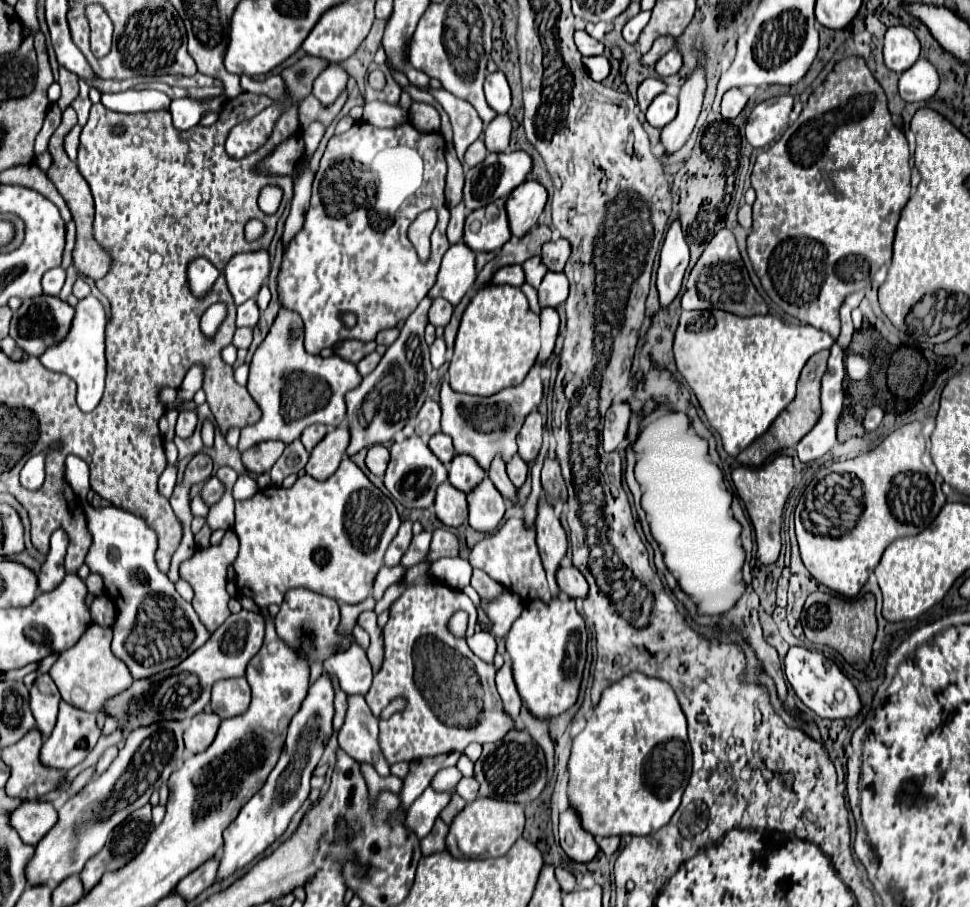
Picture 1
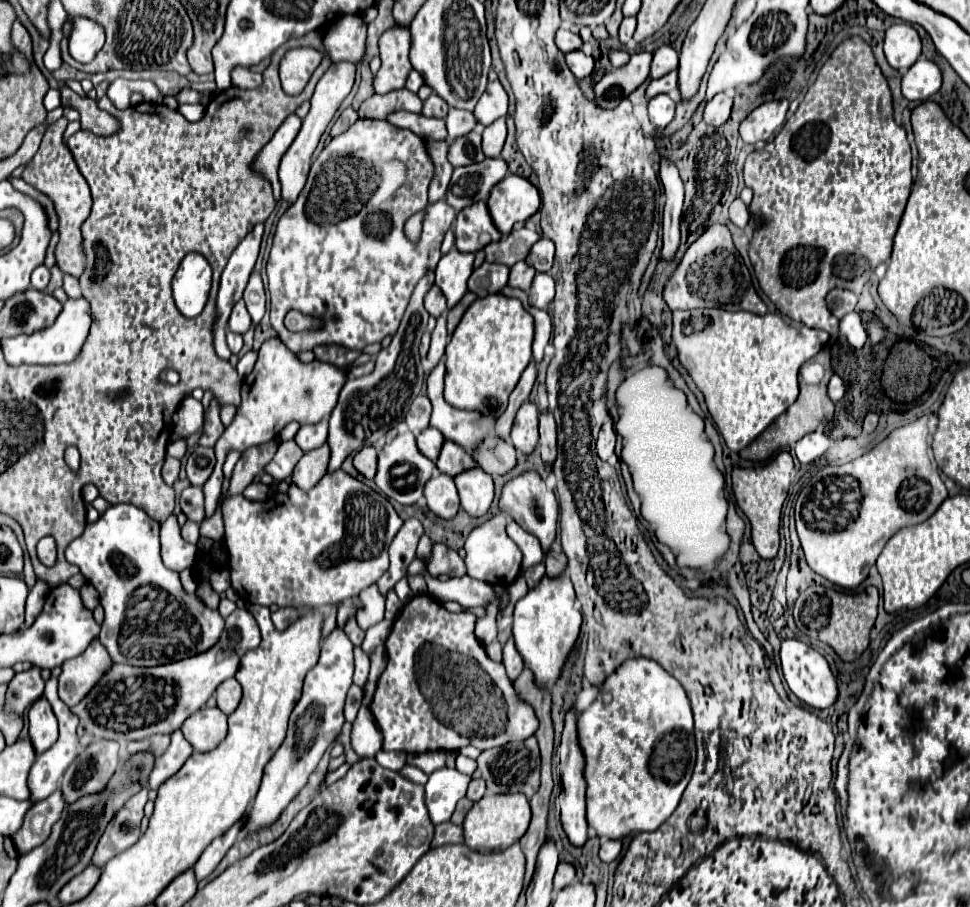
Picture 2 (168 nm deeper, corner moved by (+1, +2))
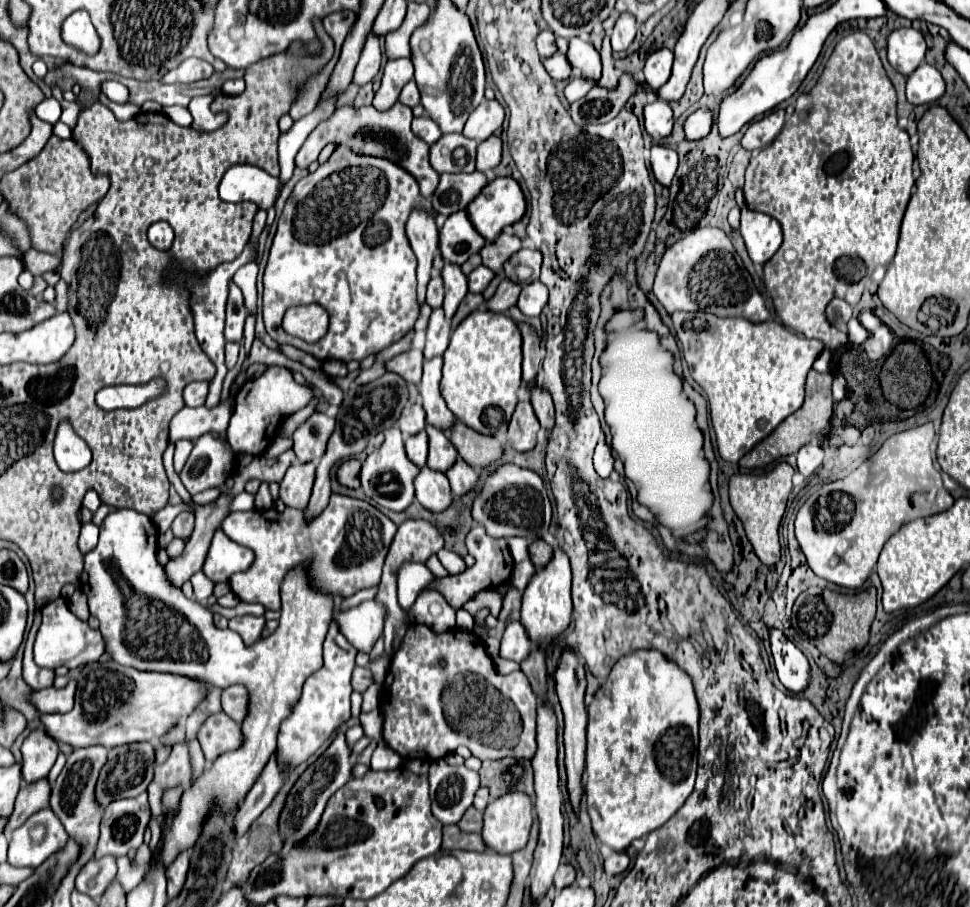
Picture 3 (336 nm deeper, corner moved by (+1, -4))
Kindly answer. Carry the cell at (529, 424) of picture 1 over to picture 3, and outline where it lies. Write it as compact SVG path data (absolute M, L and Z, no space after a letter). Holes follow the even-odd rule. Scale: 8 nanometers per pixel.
M518 402L510 426L508 426L508 444L518 452L528 452L536 446L536 432L540 424L532 410L530 402Z

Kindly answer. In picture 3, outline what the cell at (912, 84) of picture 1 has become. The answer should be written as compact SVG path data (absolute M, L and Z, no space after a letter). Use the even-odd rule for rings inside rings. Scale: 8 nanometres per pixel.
M924 62L908 76L906 96L914 106L936 102L942 94L944 94L944 78L934 66Z

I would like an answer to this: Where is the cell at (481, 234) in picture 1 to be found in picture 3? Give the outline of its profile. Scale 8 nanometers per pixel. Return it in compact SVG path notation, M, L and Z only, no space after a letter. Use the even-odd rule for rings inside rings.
M466 212L450 214L438 230L438 248L444 262L464 264L470 254L476 254L484 246L484 238L474 230Z

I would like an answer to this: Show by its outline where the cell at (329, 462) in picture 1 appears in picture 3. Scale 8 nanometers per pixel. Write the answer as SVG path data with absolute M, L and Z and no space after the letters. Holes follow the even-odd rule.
M294 464L288 468L286 476L280 482L280 494L278 498L288 508L306 508L306 502L310 500L310 490L314 484L314 470L316 466L310 464Z

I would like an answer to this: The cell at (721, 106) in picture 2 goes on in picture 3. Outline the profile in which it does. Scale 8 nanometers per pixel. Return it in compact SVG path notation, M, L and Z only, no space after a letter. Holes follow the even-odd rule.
M706 108L696 110L684 122L684 138L686 140L700 140L700 138L704 138L710 132L712 122L714 122L714 114L710 110L706 110Z

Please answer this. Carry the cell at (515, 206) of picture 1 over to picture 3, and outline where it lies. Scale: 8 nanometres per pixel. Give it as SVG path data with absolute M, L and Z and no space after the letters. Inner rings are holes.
M510 176L490 180L480 194L466 206L466 214L478 234L492 242L500 230L520 220L526 212L524 194Z

